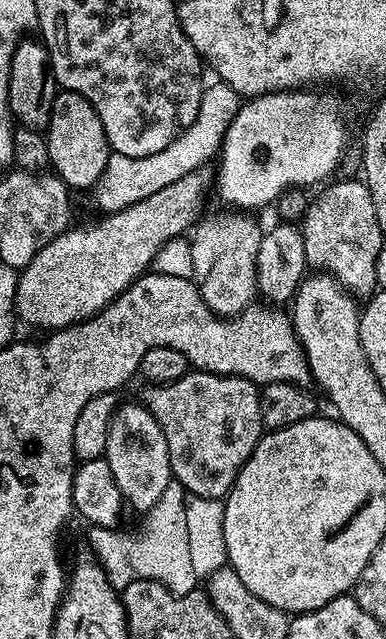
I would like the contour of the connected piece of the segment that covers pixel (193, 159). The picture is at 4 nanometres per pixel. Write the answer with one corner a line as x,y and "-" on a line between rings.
215,81
215,84
208,84
204,88
202,107
198,110
192,125
189,125
189,129
177,136
165,149
145,158
131,158
113,153
103,177
95,187
101,211
110,213
128,208
129,205
136,204
137,201
144,200
145,197
152,196
158,190
173,184
186,173
208,164
222,147
224,135
240,106
241,97
231,86
222,81

